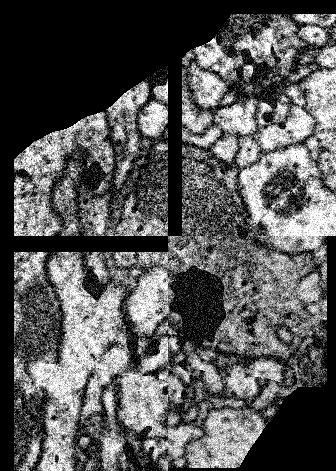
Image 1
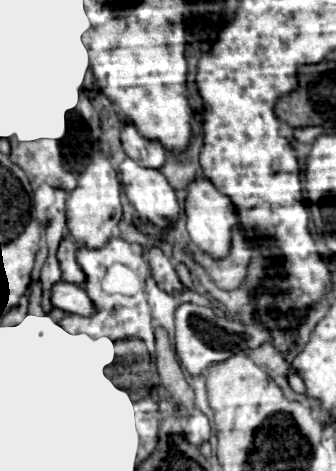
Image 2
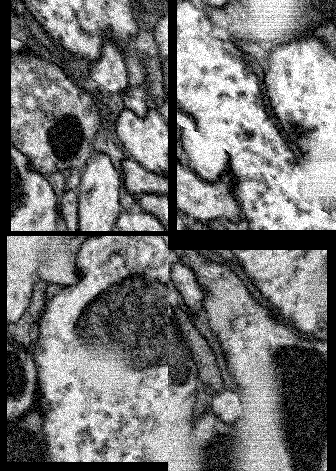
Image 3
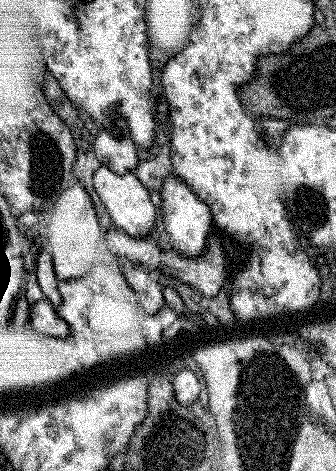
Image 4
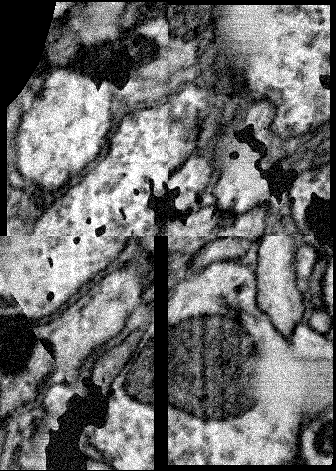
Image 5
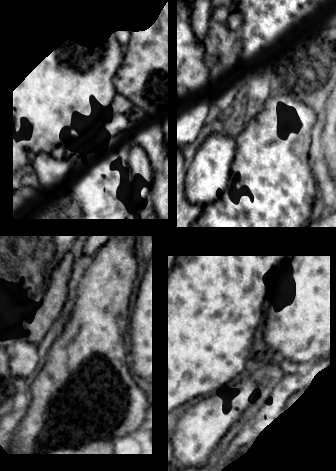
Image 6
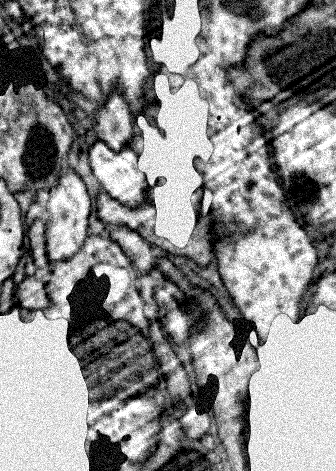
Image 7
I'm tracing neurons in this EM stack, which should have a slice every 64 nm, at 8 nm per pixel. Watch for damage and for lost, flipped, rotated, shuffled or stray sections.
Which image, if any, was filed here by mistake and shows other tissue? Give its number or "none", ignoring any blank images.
1

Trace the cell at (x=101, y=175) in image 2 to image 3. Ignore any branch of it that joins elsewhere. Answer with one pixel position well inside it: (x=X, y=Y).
(x=99, y=198)

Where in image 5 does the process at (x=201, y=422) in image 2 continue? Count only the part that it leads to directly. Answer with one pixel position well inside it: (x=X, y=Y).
(x=61, y=398)

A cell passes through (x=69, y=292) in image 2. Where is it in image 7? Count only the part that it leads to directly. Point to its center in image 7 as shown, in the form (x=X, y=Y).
(x=31, y=294)

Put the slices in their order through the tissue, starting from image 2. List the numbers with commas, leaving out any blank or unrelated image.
2, 4, 7, 3, 6, 5

